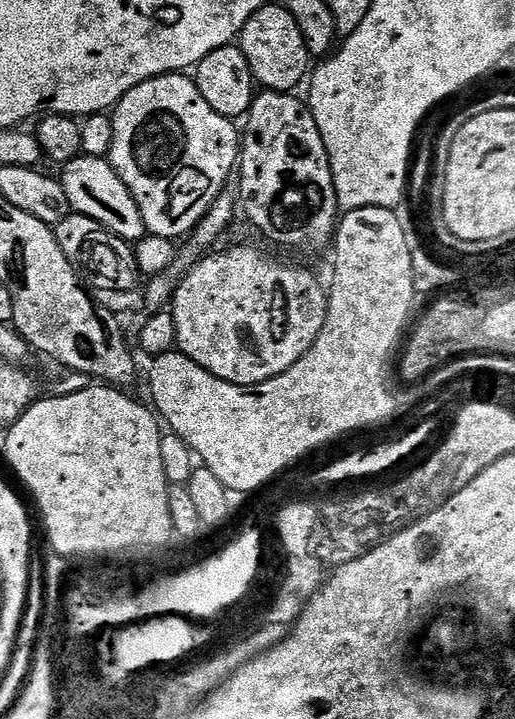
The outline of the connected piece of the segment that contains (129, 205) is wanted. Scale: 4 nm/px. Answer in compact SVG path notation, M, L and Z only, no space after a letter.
M78 155L69 164L63 165L61 172L64 173L59 173L58 179L66 190L69 209L75 215L94 218L94 222L129 242L138 241L145 236L142 214L138 210L138 202L134 202L134 194L126 190L126 182L118 178L105 157Z

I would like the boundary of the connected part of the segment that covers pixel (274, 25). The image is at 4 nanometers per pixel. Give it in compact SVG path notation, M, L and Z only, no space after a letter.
M269 2L250 17L239 34L238 46L242 54L246 54L246 62L250 62L253 81L261 89L292 94L309 75L310 57L306 50L306 38L302 38L302 30L298 30L298 22L294 22L287 7L280 5L279 8L276 2Z

